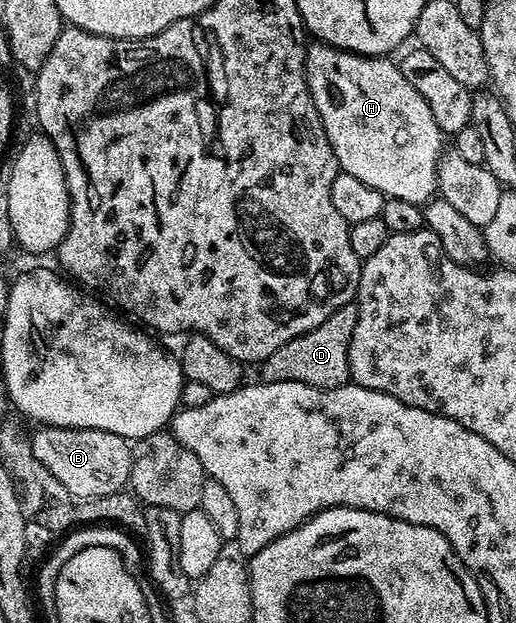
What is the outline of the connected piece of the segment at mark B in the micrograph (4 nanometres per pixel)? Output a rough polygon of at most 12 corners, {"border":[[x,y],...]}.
{"border":[[41,425],[33,454],[72,497],[128,486],[120,433]]}

